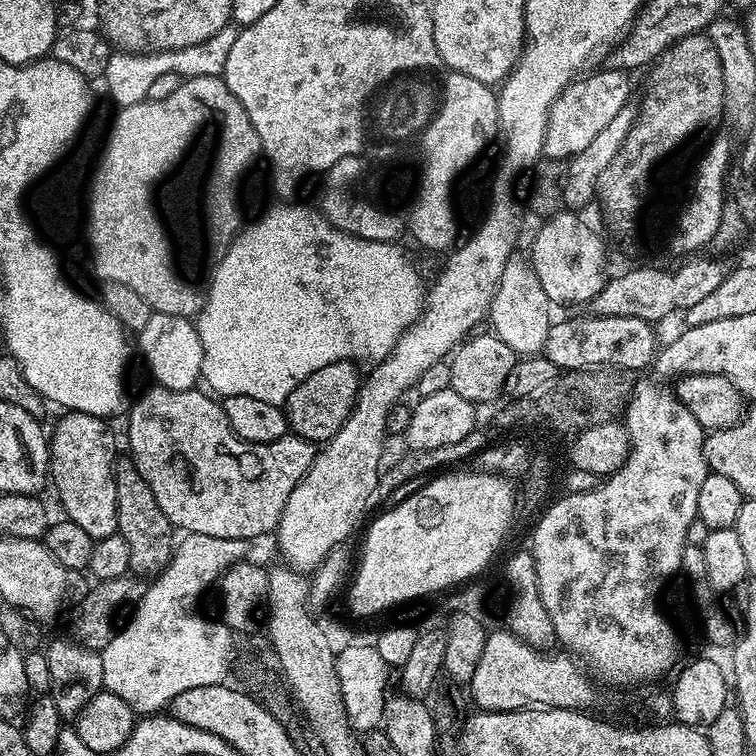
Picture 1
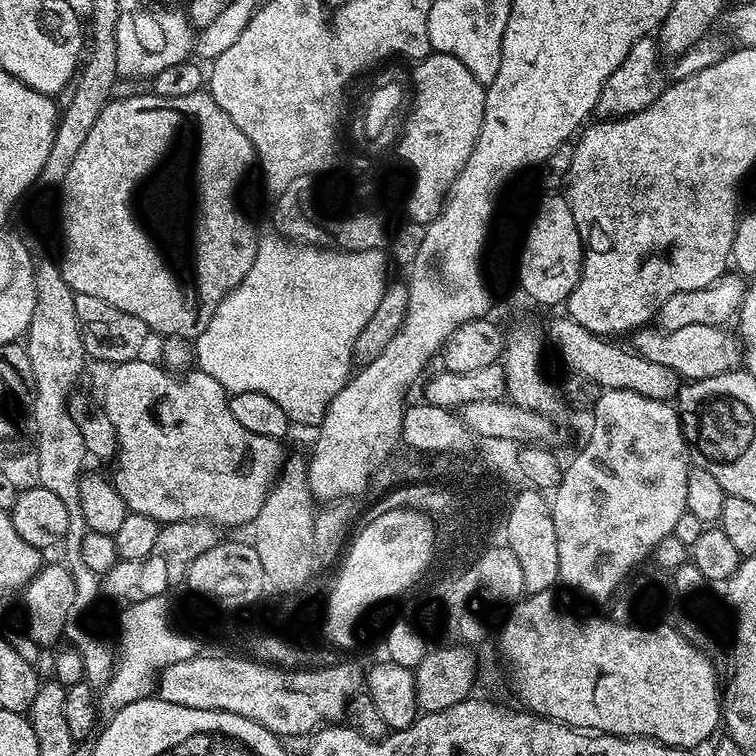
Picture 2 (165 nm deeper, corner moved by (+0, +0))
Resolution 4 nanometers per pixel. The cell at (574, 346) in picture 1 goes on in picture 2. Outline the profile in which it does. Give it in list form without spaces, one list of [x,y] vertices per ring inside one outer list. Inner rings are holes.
[[[719,325],[682,326],[673,332],[665,332],[656,326],[645,326],[631,333],[630,340],[634,352],[642,359],[669,367],[679,377],[694,381],[733,371],[741,363],[742,344],[739,337],[724,331],[728,330]]]

